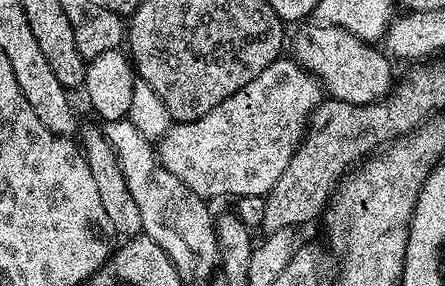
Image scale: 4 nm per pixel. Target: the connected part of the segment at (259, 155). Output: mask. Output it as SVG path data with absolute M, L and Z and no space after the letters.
M279 57L272 61L272 65L268 65L268 69L264 69L264 73L260 73L260 77L252 77L244 89L236 89L232 97L220 101L220 105L204 113L204 117L171 125L168 133L157 140L158 159L164 169L168 169L168 173L176 173L176 177L180 177L180 181L184 181L192 193L207 201L215 201L221 195L234 195L238 199L253 195L265 197L272 185L276 185L280 173L288 169L288 161L292 161L302 141L310 116L323 98L324 88L316 76L295 63L293 58Z

